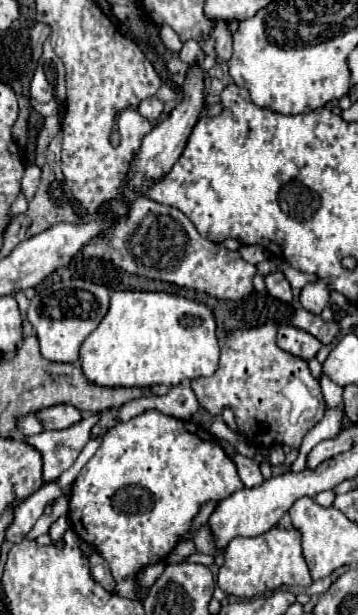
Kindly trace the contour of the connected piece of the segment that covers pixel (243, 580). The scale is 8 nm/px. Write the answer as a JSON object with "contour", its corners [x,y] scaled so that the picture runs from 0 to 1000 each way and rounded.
{"contour":[[[765,854],[732,870],[715,873],[654,873],[626,899],[626,919],[609,932],[609,954],[637,967],[659,967],[670,974],[732,967],[793,951],[866,951],[866,925],[844,902],[838,863],[832,860],[788,860]]]}

